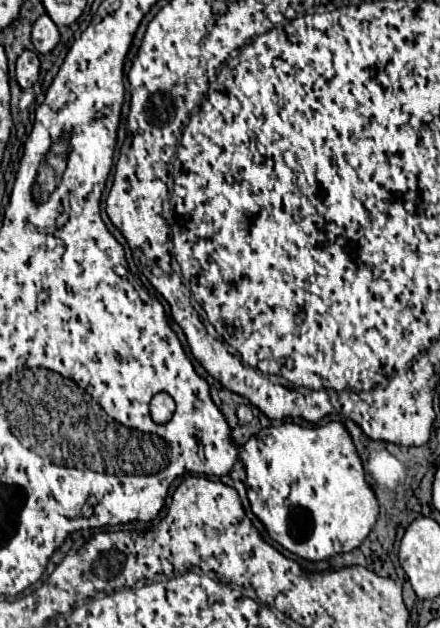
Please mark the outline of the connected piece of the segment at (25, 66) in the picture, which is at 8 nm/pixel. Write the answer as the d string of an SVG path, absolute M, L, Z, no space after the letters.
M24 50L16 60L16 80L26 90L38 82L40 76L40 62L38 56L30 50Z

